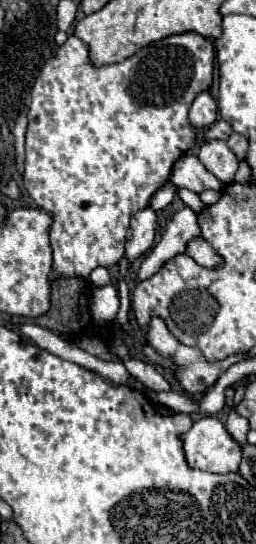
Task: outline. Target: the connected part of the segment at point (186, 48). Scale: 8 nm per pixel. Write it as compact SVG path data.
M185 32L185 34L177 34L177 36L163 38L159 42L153 42L149 46L145 46L143 50L139 50L137 54L133 54L131 58L117 62L117 64L109 64L109 66L95 66L89 58L87 44L81 38L77 38L75 34L69 34L67 42L57 48L55 56L45 62L45 66L41 68L41 74L31 90L23 182L25 182L25 188L31 194L31 198L37 202L37 206L53 214L53 224L51 224L49 236L51 236L51 248L55 250L55 256L53 256L53 268L49 274L49 282L55 282L59 278L89 278L91 270L95 270L97 266L109 268L119 262L119 258L125 252L125 234L127 234L127 226L129 226L129 216L135 210L149 206L149 200L155 194L155 190L161 188L165 182L169 182L173 164L195 144L195 132L189 124L187 112L189 112L189 106L195 100L195 96L211 88L213 68L215 68L213 44L207 38L193 34L193 32Z

